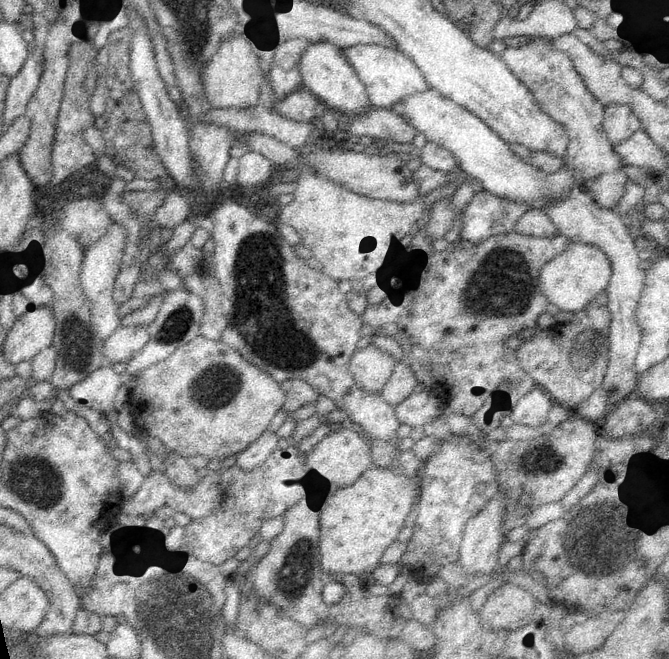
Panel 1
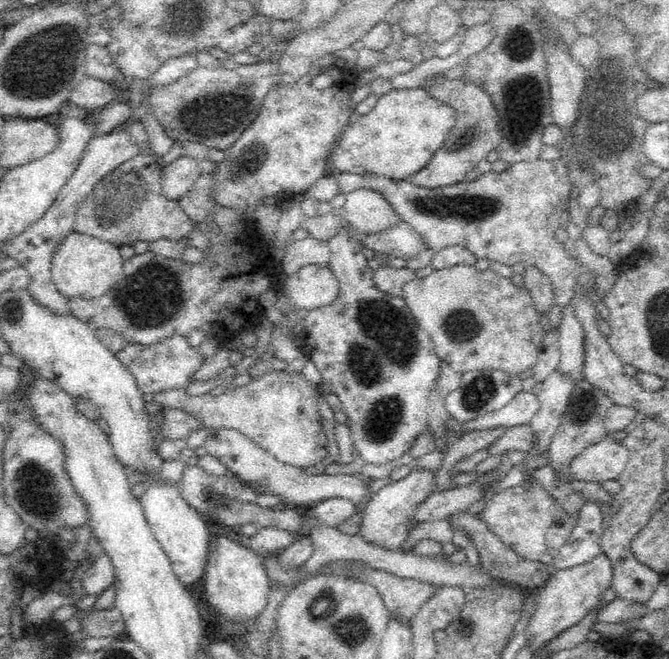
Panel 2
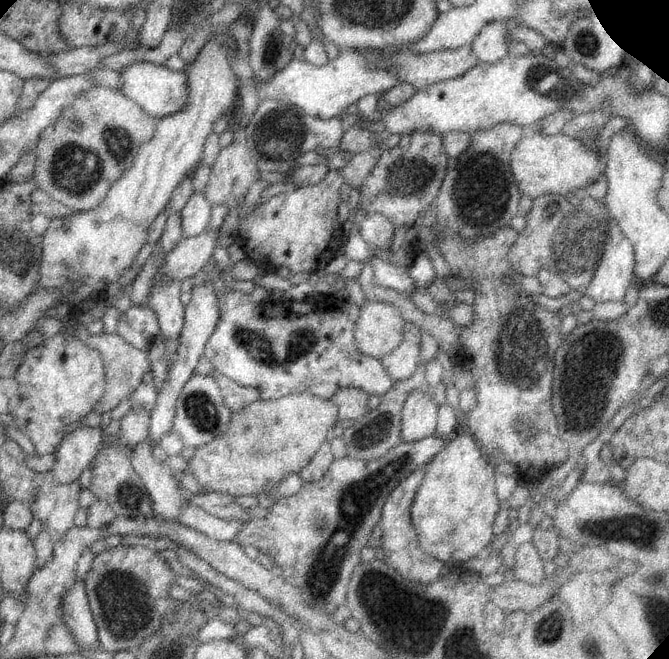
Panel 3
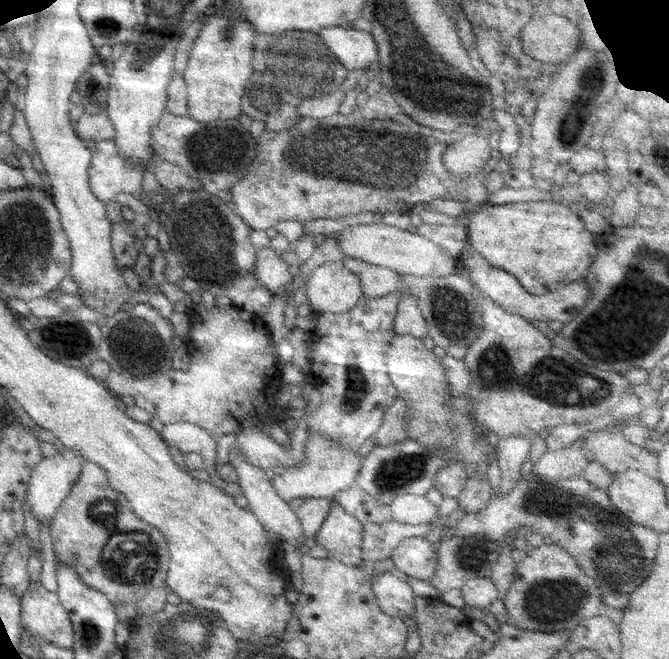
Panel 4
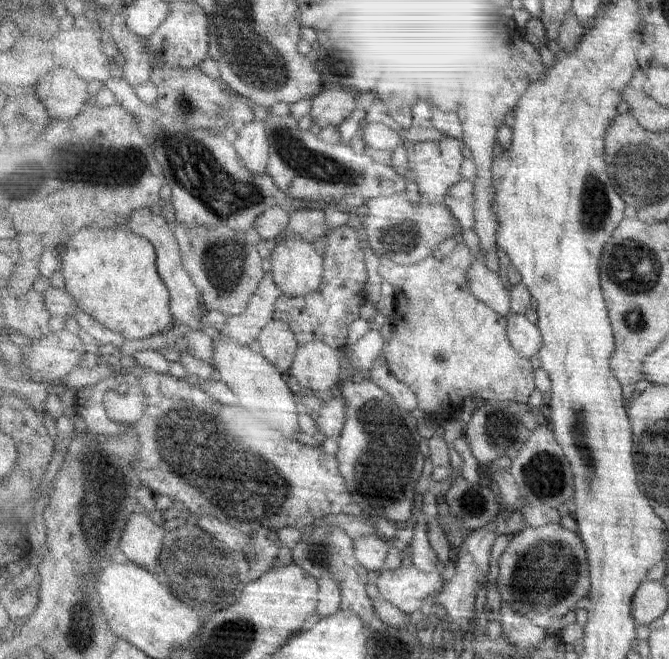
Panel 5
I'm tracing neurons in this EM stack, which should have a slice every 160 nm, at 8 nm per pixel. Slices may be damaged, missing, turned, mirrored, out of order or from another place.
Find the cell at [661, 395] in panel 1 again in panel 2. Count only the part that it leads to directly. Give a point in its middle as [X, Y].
[24, 142]

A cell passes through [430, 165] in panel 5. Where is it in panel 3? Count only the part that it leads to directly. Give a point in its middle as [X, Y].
[125, 365]

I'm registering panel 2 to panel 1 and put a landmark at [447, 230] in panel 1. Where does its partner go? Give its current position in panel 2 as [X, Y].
[191, 372]

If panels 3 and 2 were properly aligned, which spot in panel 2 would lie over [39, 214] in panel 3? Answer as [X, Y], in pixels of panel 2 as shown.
[418, 636]

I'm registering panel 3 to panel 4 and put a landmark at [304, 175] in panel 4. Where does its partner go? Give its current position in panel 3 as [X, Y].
[481, 271]

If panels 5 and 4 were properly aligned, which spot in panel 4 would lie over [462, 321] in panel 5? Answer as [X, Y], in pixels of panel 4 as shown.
[236, 411]

